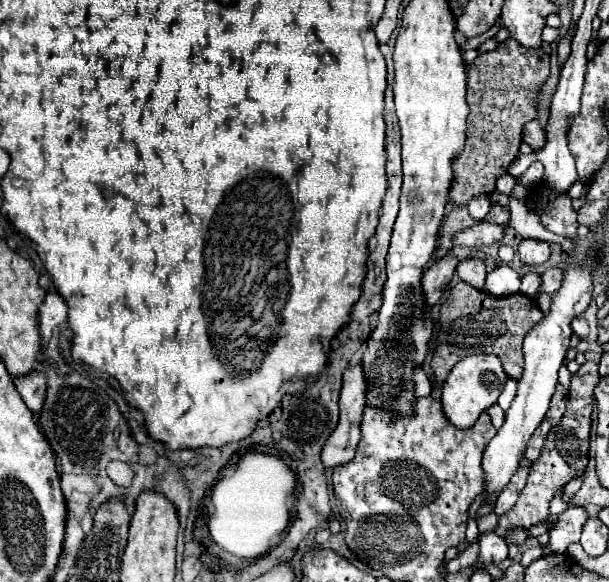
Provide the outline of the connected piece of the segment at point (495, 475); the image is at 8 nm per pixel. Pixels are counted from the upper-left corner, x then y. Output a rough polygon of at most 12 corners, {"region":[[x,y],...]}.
{"region":[[588,266],[566,270],[550,314],[522,346],[524,374],[484,450],[482,504],[518,470],[548,412],[592,298]]}

